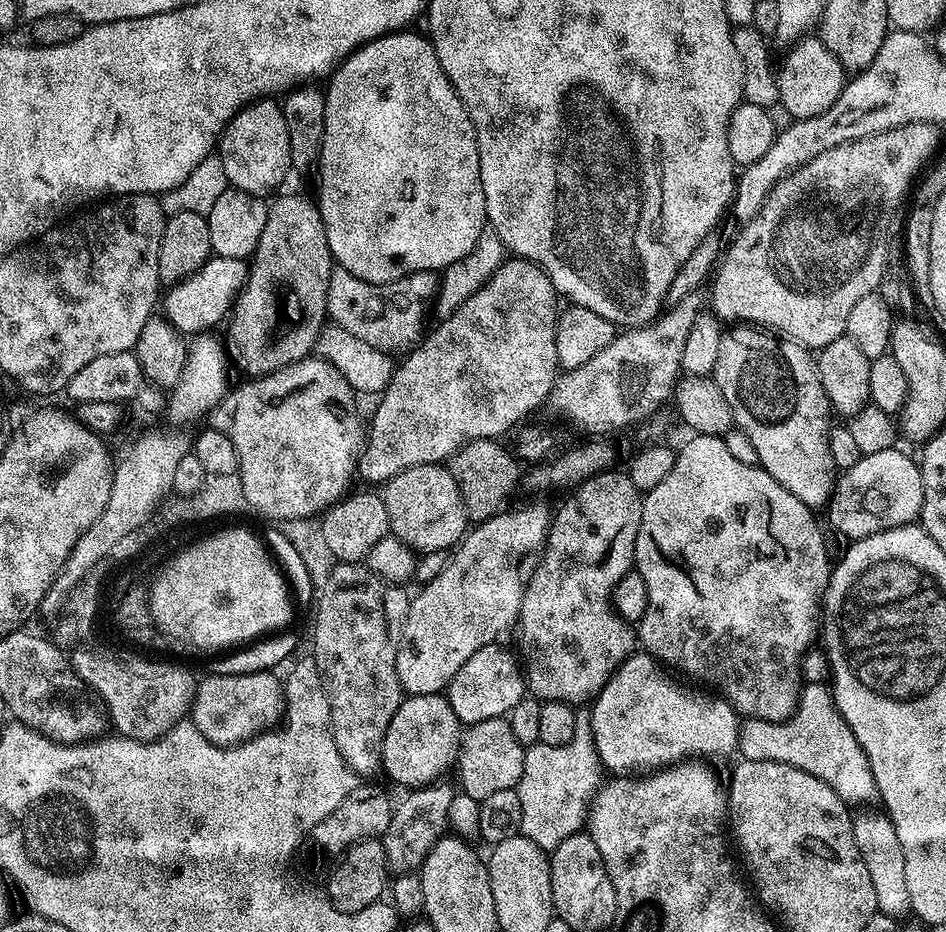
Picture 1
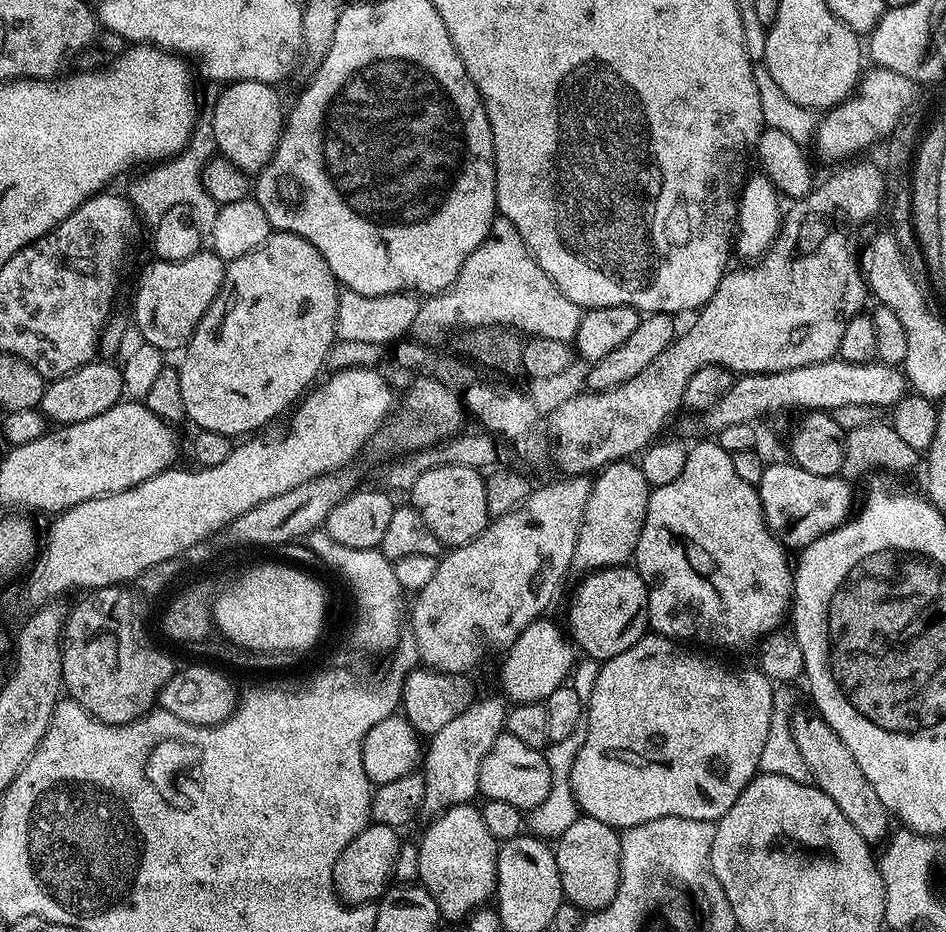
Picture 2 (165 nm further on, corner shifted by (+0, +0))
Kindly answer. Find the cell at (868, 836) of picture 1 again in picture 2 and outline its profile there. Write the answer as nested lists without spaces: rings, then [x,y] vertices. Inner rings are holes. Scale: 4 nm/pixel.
[[[818,714],[812,716],[793,717],[792,733],[796,745],[802,750],[802,758],[806,758],[808,772],[814,781],[815,787],[822,789],[826,795],[846,814],[846,819],[850,821],[850,826],[862,834],[869,846],[883,845],[890,835],[888,820],[890,813],[886,806],[882,806],[882,798],[874,791],[874,786],[870,786],[870,781],[866,774],[862,774],[862,766],[854,762],[854,754],[846,750],[846,742],[834,734],[832,727],[826,723]]]

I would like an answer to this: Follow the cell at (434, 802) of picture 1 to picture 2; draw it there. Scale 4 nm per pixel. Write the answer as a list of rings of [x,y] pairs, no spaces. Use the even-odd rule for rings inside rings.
[[[482,700],[474,702],[458,718],[453,718],[442,726],[442,730],[431,733],[426,751],[422,756],[422,775],[424,778],[425,813],[439,814],[445,808],[453,808],[459,804],[472,804],[477,799],[478,770],[480,759],[494,746],[496,737],[504,732],[506,706],[498,700]]]

